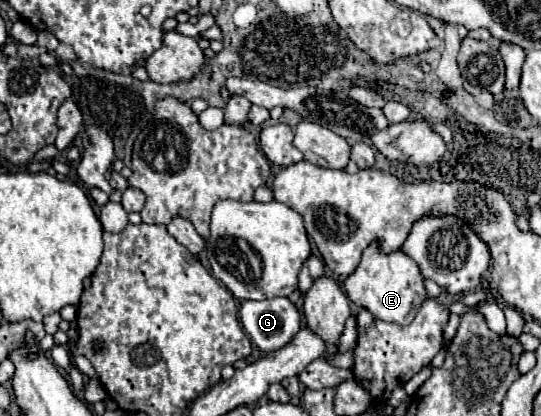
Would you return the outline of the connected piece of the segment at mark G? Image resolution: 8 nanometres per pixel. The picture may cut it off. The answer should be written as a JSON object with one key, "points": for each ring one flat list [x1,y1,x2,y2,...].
{"points":[[286,297,244,301,240,307,240,321,248,337,264,353,284,347,300,331,300,313]]}

